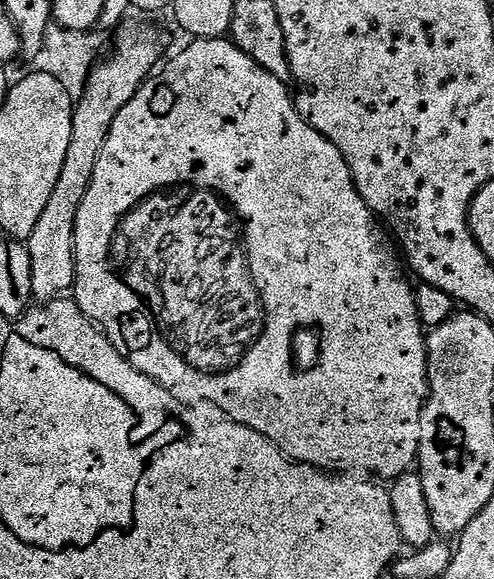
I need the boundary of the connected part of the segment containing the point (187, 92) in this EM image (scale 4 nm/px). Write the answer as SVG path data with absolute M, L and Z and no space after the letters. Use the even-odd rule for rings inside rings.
M193 39L188 43L192 44L186 45L169 62L168 68L161 67L140 87L138 94L134 94L134 98L130 98L130 102L126 102L126 106L120 111L118 118L114 118L114 126L110 126L110 134L106 138L106 146L102 146L102 154L98 154L98 166L94 166L94 178L90 182L90 190L86 190L86 198L82 198L82 207L78 210L78 222L76 223L76 283L74 285L76 305L80 307L82 314L86 314L88 320L102 329L109 342L122 352L136 369L142 374L146 374L154 382L158 382L160 387L165 388L171 394L173 401L183 402L189 406L216 405L237 424L250 426L250 430L270 438L270 442L274 442L274 446L278 446L278 450L282 450L288 459L295 460L297 464L309 464L311 468L321 470L355 470L357 473L371 474L381 481L391 482L417 463L420 454L420 435L422 434L420 425L422 410L424 402L428 398L426 329L420 323L413 285L408 285L408 280L404 277L405 269L402 267L401 257L400 260L396 257L397 249L394 247L389 233L385 229L385 233L380 229L382 224L376 213L369 210L366 202L358 194L348 159L341 154L338 146L331 144L321 132L314 130L314 126L310 126L300 117L293 93L291 91L288 93L289 85L285 81L274 78L274 74L270 74L270 70L262 70L262 66L258 66L258 62L254 62L254 58L246 55L238 45L232 43L231 39Z

